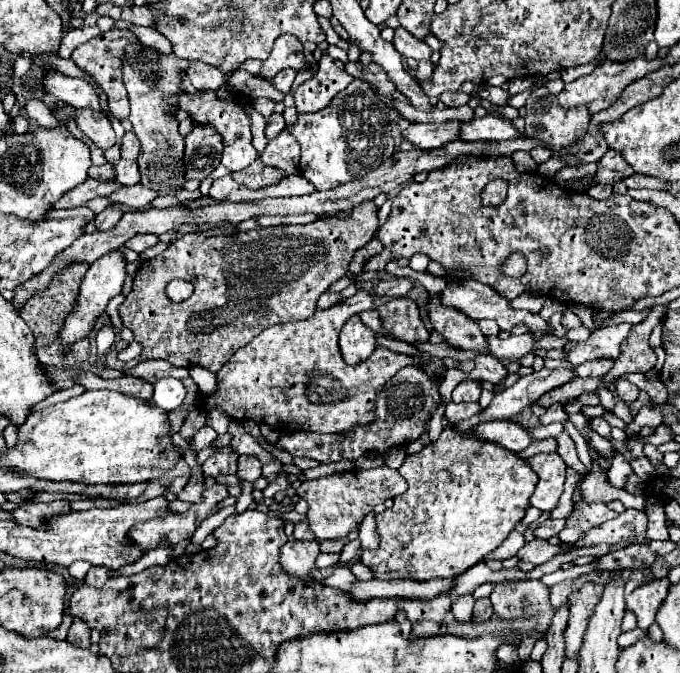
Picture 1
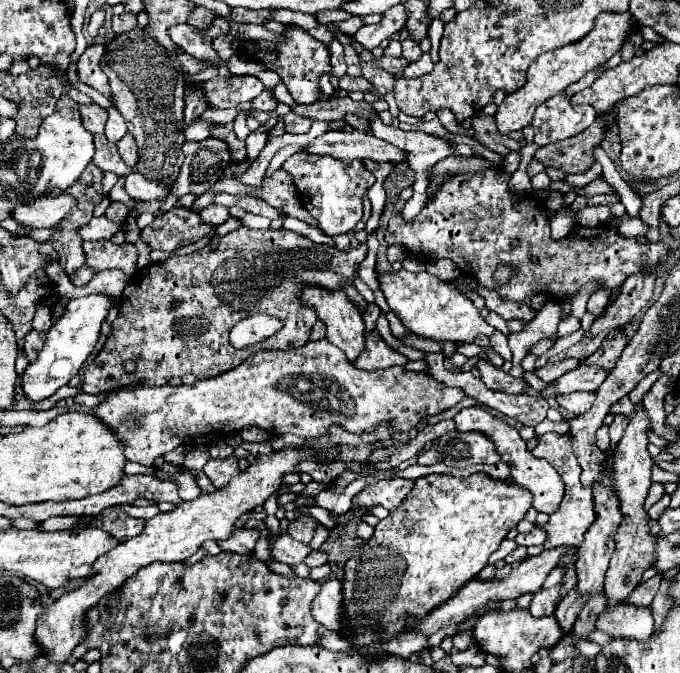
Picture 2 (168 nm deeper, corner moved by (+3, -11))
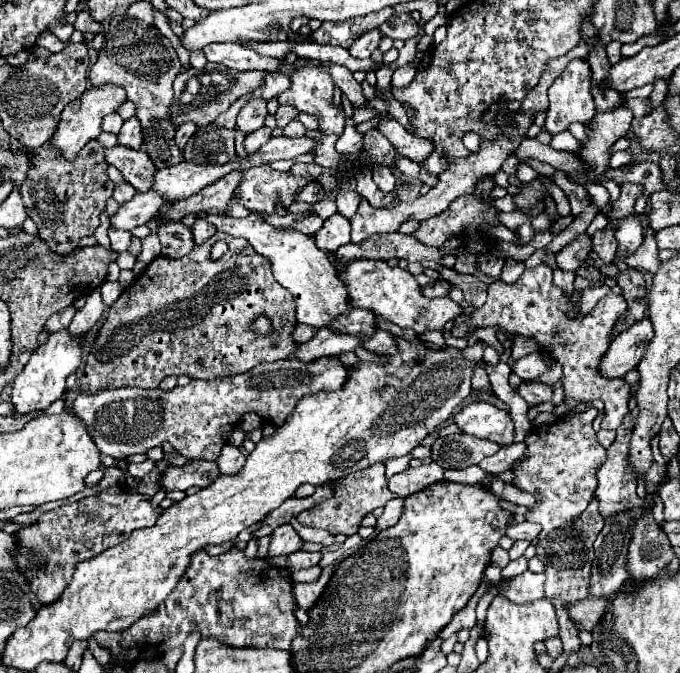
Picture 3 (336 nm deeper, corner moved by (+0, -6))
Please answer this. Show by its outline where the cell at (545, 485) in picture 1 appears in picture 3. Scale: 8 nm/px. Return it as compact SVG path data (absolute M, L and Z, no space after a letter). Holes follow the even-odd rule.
M474 401L454 415L454 423L456 419L464 433L490 439L498 445L510 445L514 439L514 425L508 411L502 411L492 403Z

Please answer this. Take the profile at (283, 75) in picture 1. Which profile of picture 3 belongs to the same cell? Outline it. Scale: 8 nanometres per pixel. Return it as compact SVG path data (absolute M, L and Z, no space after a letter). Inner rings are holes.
M246 103L246 107L240 111L236 119L236 129L240 129L244 135L250 135L258 131L264 125L264 117L268 115L266 105L262 103Z

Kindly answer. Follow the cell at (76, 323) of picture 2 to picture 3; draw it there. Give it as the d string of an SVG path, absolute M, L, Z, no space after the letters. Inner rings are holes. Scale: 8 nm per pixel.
M62 331L62 333L50 335L48 341L34 351L34 355L30 357L24 371L12 381L10 403L12 403L14 413L26 415L32 411L44 411L64 393L66 377L76 373L76 369L80 365L80 359L82 359L80 343L82 341L84 341L84 337L76 339L76 337L70 337L68 331Z

